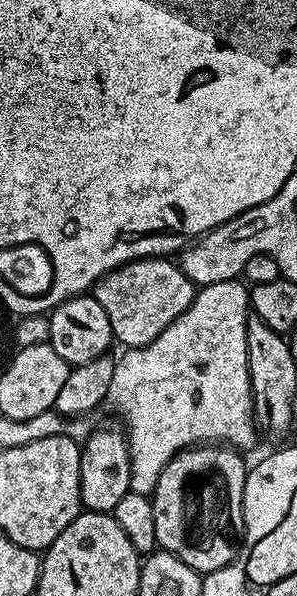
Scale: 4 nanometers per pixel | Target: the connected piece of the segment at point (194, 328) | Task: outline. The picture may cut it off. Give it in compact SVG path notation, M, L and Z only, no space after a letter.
M233 280L230 282L219 282L209 286L201 286L196 291L196 299L178 316L178 320L171 322L150 344L145 346L134 346L123 351L124 355L116 358L114 368L114 380L110 380L110 392L106 402L110 407L116 409L116 414L125 422L126 437L128 439L128 451L132 453L132 489L134 493L151 495L158 484L158 476L162 476L162 468L175 454L181 450L189 449L201 444L223 444L233 447L241 452L247 451L247 446L252 446L256 442L258 427L256 419L252 413L252 385L248 375L248 357L246 356L246 328L248 327L248 316L250 313L250 290L243 281Z

